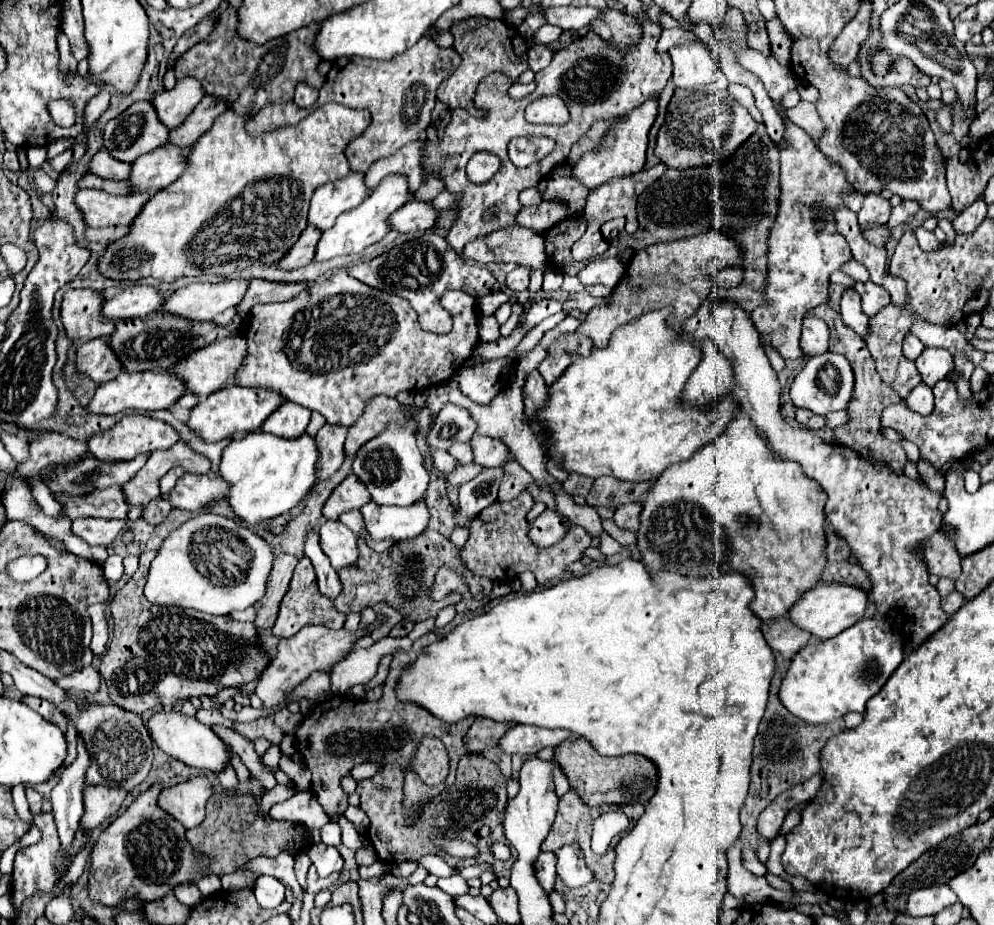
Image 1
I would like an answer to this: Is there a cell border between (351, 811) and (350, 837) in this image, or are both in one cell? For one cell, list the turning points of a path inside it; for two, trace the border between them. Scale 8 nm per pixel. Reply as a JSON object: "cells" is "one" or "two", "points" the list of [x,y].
{"cells":"two","points":[[344,815],[345,818],[347,818],[347,820],[349,820],[349,822],[351,822],[355,826],[357,832],[365,836]]}

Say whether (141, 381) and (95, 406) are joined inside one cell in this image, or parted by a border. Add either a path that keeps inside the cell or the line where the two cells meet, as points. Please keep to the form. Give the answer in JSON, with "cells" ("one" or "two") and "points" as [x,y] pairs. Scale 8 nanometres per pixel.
{"cells":"one","points":[[97,401]]}

